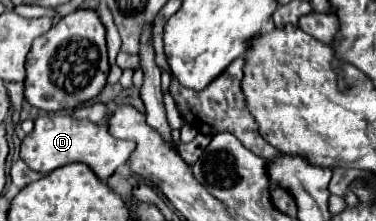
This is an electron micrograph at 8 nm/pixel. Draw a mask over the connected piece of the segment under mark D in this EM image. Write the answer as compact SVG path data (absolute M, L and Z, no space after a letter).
M59 111L42 115L35 119L33 131L21 141L19 157L33 169L43 175L55 171L57 167L63 167L67 163L87 163L91 171L101 179L107 181L119 165L125 165L135 145L131 141L115 139L109 135L107 125L95 125L91 121L77 121L71 117L71 113Z

